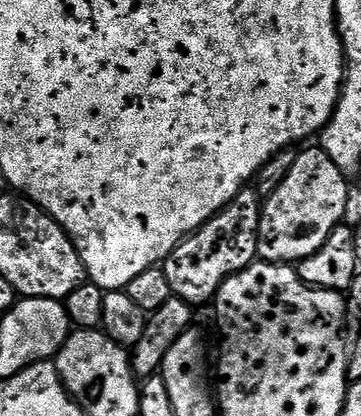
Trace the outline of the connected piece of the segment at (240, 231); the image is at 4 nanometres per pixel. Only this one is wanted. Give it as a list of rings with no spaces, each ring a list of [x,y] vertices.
[[[242,190],[228,207],[172,250],[162,270],[175,298],[186,301],[193,309],[200,309],[203,303],[211,304],[215,300],[218,289],[229,277],[257,262],[261,206],[262,200],[255,190]]]

